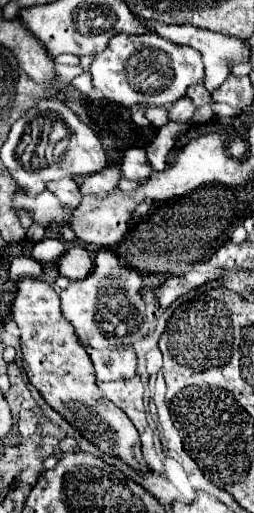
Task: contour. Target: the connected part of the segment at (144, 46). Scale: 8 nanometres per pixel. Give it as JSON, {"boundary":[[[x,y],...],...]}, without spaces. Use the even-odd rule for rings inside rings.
{"boundary":[[[116,34],[108,48],[94,56],[90,74],[94,86],[108,100],[122,106],[150,104],[166,108],[184,98],[190,86],[204,84],[204,64],[200,52],[192,50],[190,46],[176,46],[176,42],[168,42],[168,38],[160,38],[158,34]]]}

